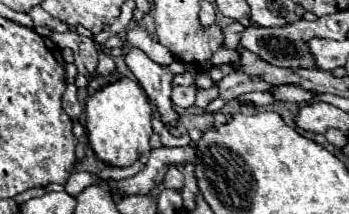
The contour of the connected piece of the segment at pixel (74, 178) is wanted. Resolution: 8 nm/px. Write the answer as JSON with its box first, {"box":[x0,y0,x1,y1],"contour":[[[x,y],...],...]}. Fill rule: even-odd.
{"box":[65,171,101,197],"contour":[[[77,171],[69,177],[69,181],[65,183],[65,191],[71,195],[71,197],[77,197],[85,187],[89,185],[95,185],[99,183],[101,177],[95,175],[95,173],[87,173],[87,171]]]}

